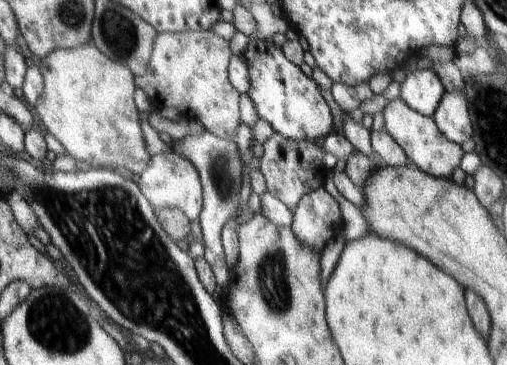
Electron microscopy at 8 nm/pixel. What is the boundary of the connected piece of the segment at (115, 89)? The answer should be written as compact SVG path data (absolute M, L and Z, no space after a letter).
M95 44L54 49L37 66L44 79L44 93L34 105L45 130L76 161L94 168L126 167L141 175L151 159L145 147L140 112L133 101L134 75L121 62L103 55Z

